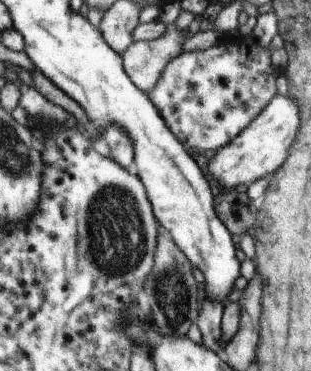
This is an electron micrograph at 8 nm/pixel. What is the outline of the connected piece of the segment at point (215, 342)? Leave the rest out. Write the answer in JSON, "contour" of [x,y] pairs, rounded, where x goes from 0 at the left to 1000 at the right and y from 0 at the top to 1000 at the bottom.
{"contour":[[[659,801],[624,865],[643,892],[646,925],[688,951],[720,943],[707,881],[714,841],[714,814],[669,809]]]}

